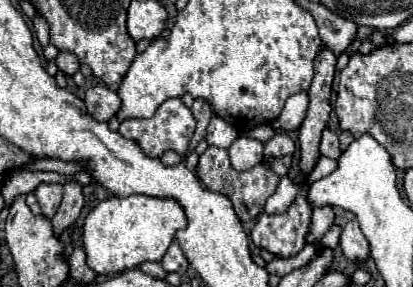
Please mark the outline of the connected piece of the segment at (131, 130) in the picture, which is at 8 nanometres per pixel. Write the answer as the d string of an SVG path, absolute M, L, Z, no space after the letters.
M166 99L154 113L152 119L128 119L120 123L120 135L124 139L136 141L144 155L148 157L160 157L164 151L172 149L180 155L186 155L186 149L190 145L190 139L194 135L196 121L192 117L192 111L182 103L182 99Z

